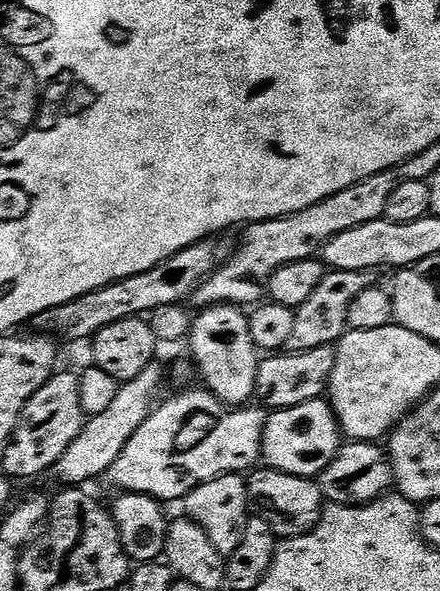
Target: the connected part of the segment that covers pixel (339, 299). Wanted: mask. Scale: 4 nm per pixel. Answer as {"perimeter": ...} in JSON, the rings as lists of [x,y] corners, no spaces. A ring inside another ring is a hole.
{"perimeter":[[[327,271],[320,286],[316,286],[312,298],[308,298],[308,302],[304,302],[296,310],[296,323],[292,326],[292,335],[288,338],[286,348],[292,352],[303,352],[329,344],[337,345],[348,331],[348,310],[352,310],[352,302],[356,302],[356,297],[364,294],[366,288],[375,287],[374,278],[374,272]]]}

